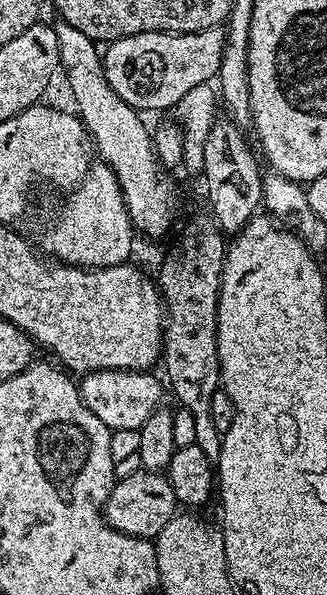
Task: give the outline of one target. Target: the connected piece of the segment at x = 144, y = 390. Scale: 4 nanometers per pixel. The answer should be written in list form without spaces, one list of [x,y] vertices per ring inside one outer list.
[[[106,369],[87,372],[79,380],[78,386],[86,409],[90,409],[90,413],[94,413],[94,417],[98,417],[102,425],[106,425],[109,431],[114,432],[118,429],[140,430],[146,417],[150,417],[150,413],[154,413],[162,406],[163,399],[160,398],[163,397],[164,391],[166,395],[166,387],[161,380],[160,383],[148,371]]]

